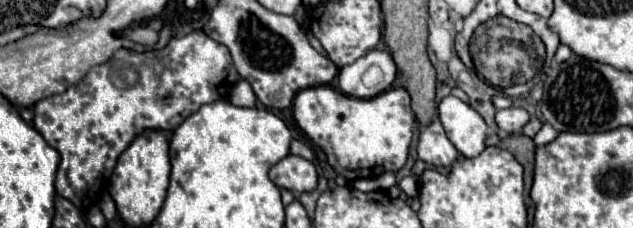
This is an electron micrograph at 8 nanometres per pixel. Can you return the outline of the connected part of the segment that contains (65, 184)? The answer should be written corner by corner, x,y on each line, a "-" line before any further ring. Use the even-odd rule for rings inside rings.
191,32
183,38
171,38
163,50
151,50
151,52
135,54
135,60
125,50
119,50
117,58
125,60
129,64
135,64
139,80
133,86
117,88
109,76
111,66
101,64
101,66
91,68
79,84
67,88
63,94
55,94
55,96
39,100
39,104
35,104
35,108
33,108
35,110
35,118
33,118
35,130
61,156
57,180
55,180
57,194
71,200
77,208
83,208
83,210
87,210
99,202
101,194
105,192
105,188
109,184
109,176
115,168
119,154
127,148
127,144
131,144
131,140
139,132
143,132
145,128
175,130
187,116
197,112
203,104
227,98
227,92
229,92
227,76
229,76
229,70
233,64
231,54
223,44
211,40
203,32

